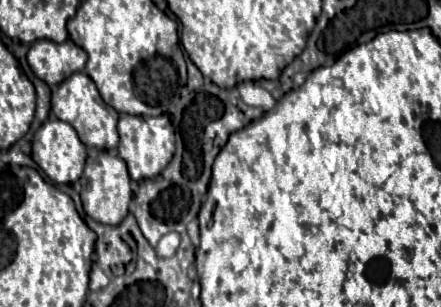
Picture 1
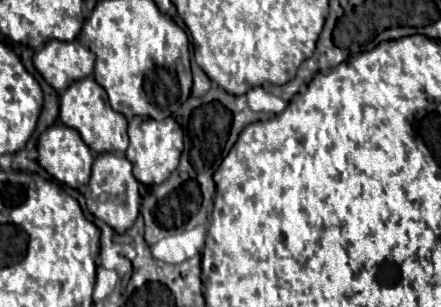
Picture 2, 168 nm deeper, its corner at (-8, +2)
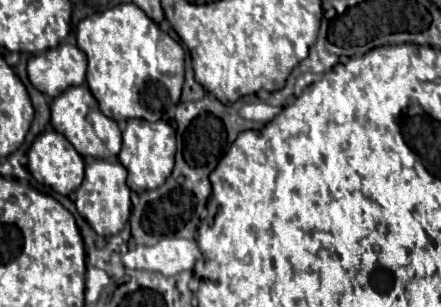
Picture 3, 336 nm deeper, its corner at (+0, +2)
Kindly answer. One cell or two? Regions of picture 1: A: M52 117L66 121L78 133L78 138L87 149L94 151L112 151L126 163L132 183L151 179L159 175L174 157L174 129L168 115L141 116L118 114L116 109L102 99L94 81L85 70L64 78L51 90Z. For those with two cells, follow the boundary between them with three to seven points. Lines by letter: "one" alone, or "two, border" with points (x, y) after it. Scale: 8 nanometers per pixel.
A: two, border (119, 114), (116, 123), (118, 142), (115, 151)

